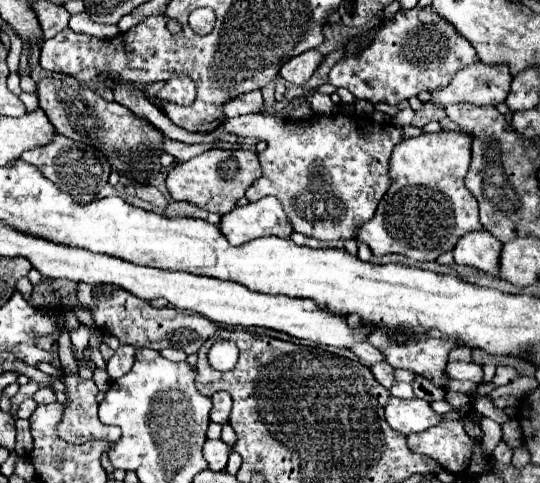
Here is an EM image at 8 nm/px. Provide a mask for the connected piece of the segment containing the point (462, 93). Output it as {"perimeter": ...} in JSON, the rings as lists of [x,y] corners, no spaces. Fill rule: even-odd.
{"perimeter":[[[476,62],[468,68],[460,68],[448,86],[430,92],[430,102],[434,106],[450,106],[460,102],[470,102],[476,106],[500,104],[510,92],[512,74],[508,64],[482,64]]]}

